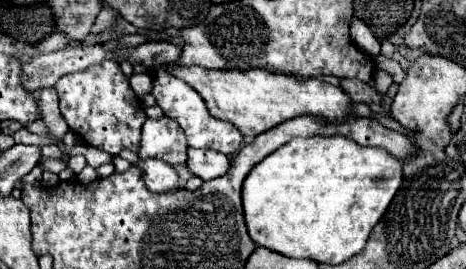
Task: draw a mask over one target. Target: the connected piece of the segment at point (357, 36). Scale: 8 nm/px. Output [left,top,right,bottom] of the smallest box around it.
[350,19,380,55]

